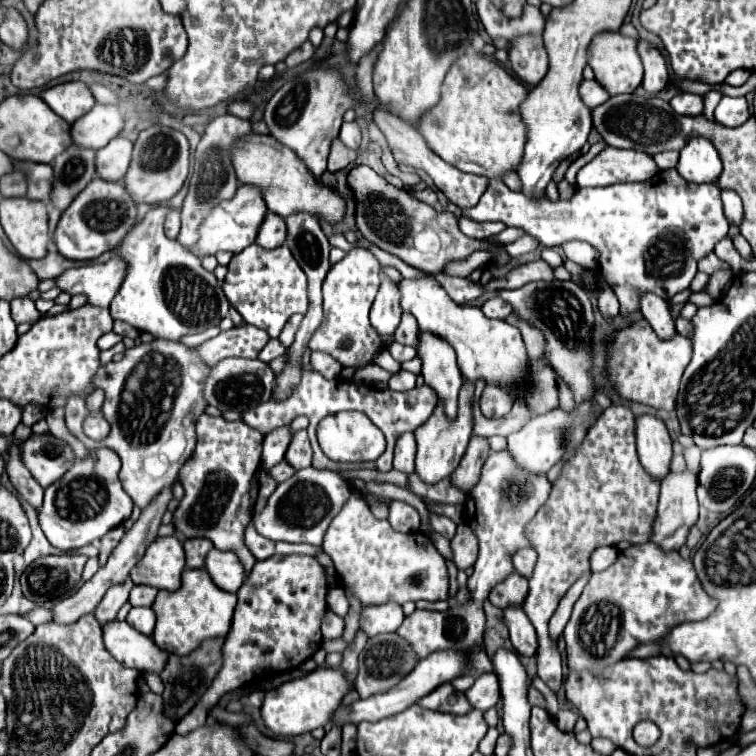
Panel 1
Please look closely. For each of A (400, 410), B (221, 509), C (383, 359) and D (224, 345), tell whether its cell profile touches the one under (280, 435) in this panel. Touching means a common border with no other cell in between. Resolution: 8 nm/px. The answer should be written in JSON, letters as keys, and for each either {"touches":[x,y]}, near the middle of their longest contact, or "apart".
{"A":{"touches":[276,428]},"B":{"touches":[261,451]},"C":"apart","D":"apart"}

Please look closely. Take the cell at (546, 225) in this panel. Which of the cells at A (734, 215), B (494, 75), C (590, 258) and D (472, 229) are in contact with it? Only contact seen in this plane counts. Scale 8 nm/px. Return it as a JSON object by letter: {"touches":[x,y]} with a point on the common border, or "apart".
{"A":{"touches":[723,207]},"B":{"touches":[495,177]},"C":{"touches":[588,243]},"D":{"touches":[484,221]}}

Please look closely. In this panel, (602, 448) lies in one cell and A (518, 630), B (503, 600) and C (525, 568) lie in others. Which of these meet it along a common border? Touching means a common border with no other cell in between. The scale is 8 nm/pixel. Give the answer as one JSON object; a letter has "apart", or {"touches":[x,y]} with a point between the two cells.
{"A":{"touches":[534,629]},"B":{"touches":[527,593]},"C":{"touches":[536,560]}}

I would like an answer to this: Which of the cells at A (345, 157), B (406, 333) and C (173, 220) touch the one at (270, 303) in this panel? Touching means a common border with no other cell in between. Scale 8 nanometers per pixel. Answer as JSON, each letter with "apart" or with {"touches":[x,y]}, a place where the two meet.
{"A":"apart","B":"apart","C":"apart"}

